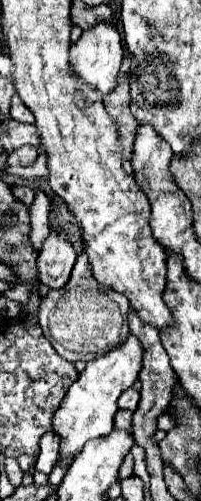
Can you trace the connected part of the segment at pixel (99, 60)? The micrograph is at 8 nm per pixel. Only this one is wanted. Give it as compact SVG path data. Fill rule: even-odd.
M101 23L101 25L95 25L89 31L83 31L81 39L71 45L69 57L71 57L69 59L71 73L81 77L87 85L97 89L101 95L107 95L117 87L119 67L121 67L121 61L123 61L123 45L121 45L121 37L119 37L119 33L115 31L113 25Z

